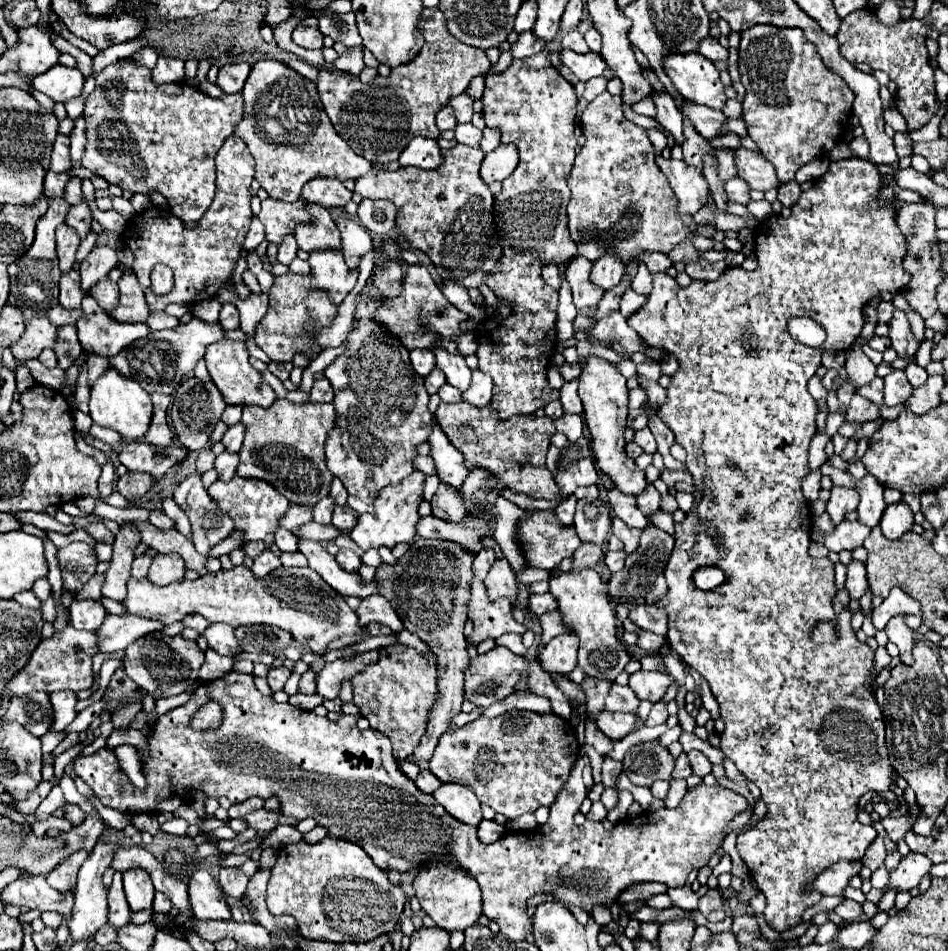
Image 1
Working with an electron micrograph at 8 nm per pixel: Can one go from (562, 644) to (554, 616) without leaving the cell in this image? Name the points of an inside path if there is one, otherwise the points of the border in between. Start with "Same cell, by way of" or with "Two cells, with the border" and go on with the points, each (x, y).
Two cells, with the border (538, 651), (542, 650), (544, 644), (549, 643), (549, 641), (551, 641), (553, 637), (569, 632)

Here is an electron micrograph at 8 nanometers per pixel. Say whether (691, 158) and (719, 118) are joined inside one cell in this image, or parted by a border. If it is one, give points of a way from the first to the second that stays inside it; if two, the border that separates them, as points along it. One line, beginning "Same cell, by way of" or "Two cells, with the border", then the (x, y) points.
Two cells, with the border (684, 120), (689, 120), (693, 124), (693, 127), (696, 128), (697, 133), (699, 133), (699, 135), (705, 136), (705, 139), (709, 140)

